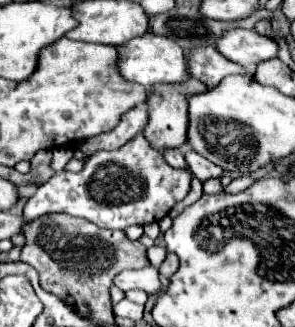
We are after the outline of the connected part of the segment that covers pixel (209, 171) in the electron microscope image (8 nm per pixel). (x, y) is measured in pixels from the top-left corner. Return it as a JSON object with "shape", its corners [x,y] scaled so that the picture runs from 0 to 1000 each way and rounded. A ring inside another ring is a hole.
{"shape":[[[631,459],[631,502],[637,502],[644,526],[651,526],[678,557],[692,557],[698,544],[719,544],[719,538],[746,538],[746,532],[753,532],[753,514],[739,514],[732,502],[719,502],[712,489],[698,489],[692,477],[678,477],[678,471],[658,465],[658,459]]]}

